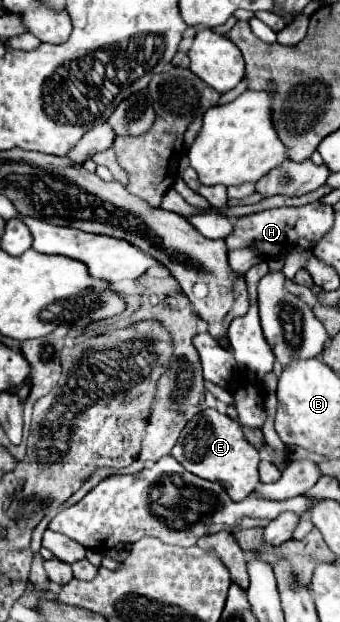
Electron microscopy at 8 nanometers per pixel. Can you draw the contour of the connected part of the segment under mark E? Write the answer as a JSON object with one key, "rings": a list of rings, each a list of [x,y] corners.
{"rings":[[[206,409],[198,413],[194,419],[190,419],[190,423],[186,423],[178,443],[172,449],[172,455],[190,473],[208,481],[222,483],[234,501],[242,501],[244,497],[248,497],[260,483],[258,449],[250,441],[246,441],[242,425],[238,421],[218,413],[216,409]]]}

